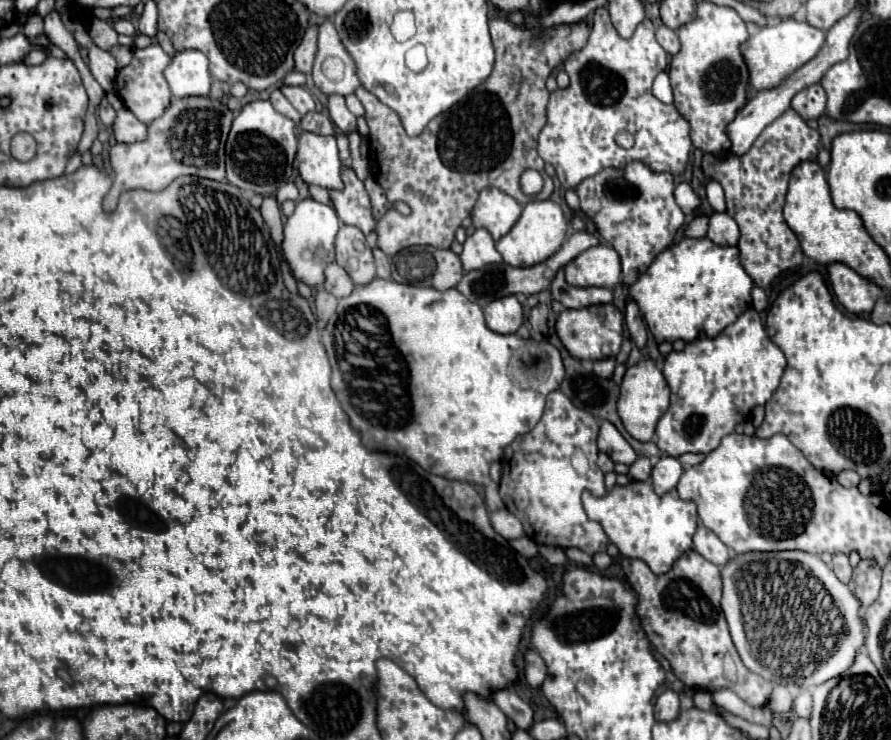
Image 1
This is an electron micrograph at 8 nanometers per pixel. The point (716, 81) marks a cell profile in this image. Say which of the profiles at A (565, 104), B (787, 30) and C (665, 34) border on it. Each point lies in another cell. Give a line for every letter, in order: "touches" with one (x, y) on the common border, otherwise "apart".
A: touches (687, 121)
B: touches (744, 61)
C: touches (679, 43)

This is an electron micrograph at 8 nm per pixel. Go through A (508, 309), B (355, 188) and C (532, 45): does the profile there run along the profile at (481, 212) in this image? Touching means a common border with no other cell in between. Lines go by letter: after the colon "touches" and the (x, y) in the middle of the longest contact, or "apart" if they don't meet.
A: apart
B: apart
C: touches (497, 189)

